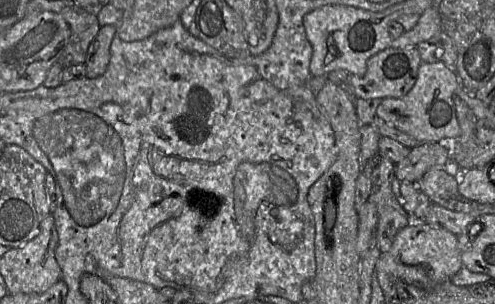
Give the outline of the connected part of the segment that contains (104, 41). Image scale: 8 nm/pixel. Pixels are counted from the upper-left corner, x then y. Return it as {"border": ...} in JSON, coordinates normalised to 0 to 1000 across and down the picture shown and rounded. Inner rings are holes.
{"border":[[[204,86],[180,148],[172,211],[172,253],[194,257],[206,247],[222,201],[222,151],[236,112],[234,86]]]}

